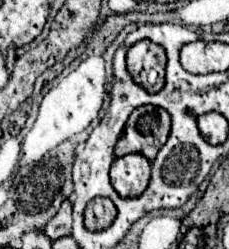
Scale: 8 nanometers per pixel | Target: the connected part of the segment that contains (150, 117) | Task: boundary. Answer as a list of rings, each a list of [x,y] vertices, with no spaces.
[[[140,106],[130,114],[122,136],[116,142],[114,154],[142,154],[152,162],[158,150],[166,144],[168,134],[170,114],[156,106]]]

